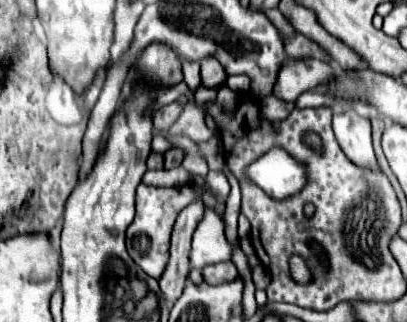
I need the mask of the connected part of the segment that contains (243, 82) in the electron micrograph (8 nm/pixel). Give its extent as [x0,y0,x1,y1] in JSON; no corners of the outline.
[227,75,251,94]

